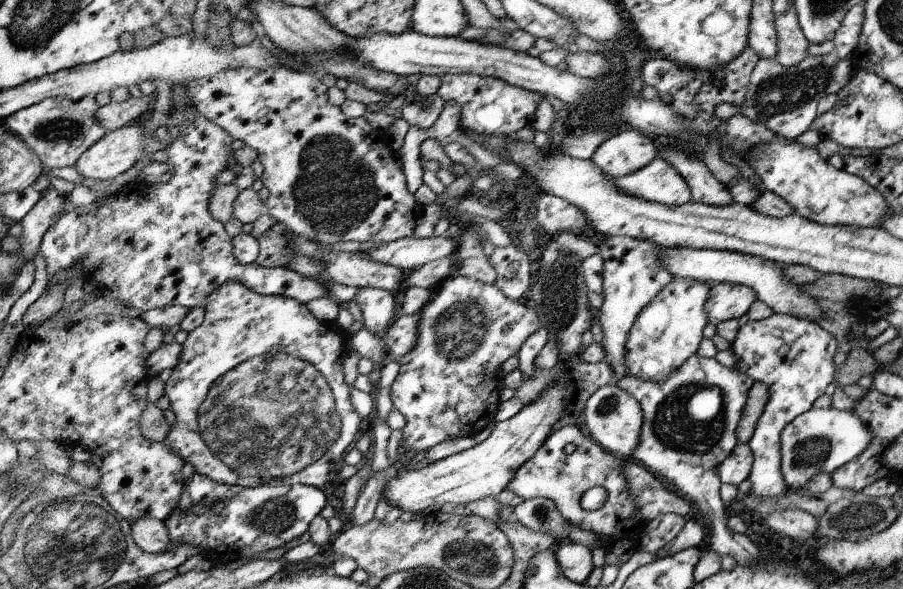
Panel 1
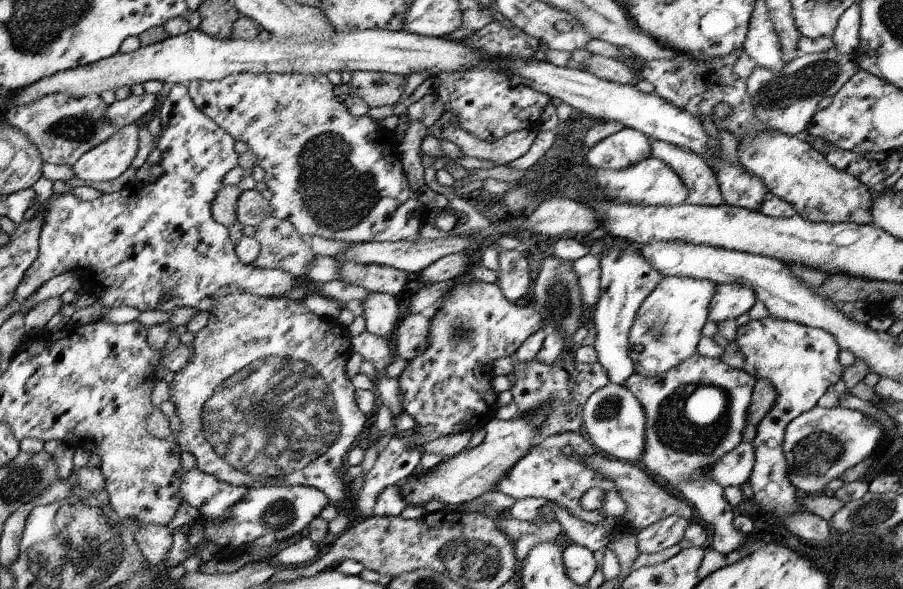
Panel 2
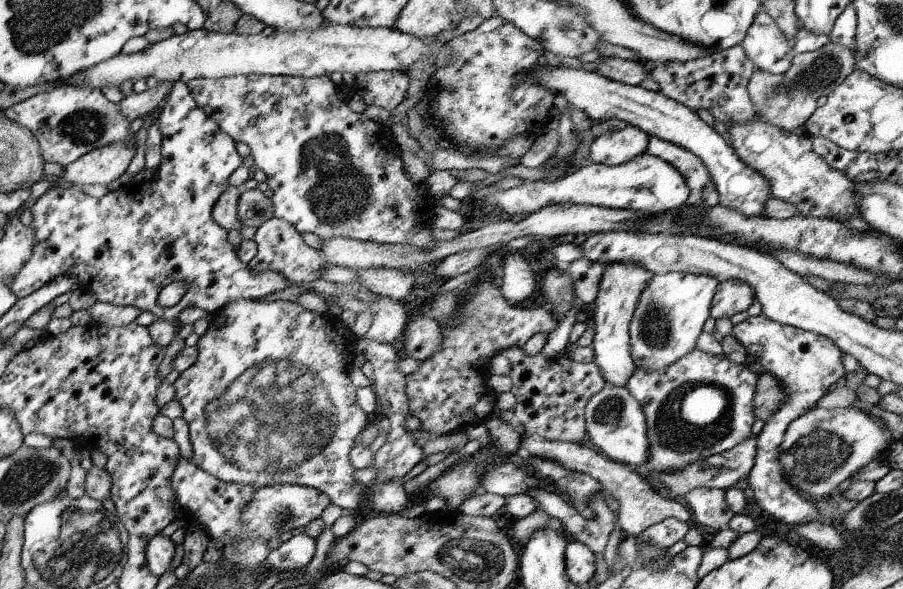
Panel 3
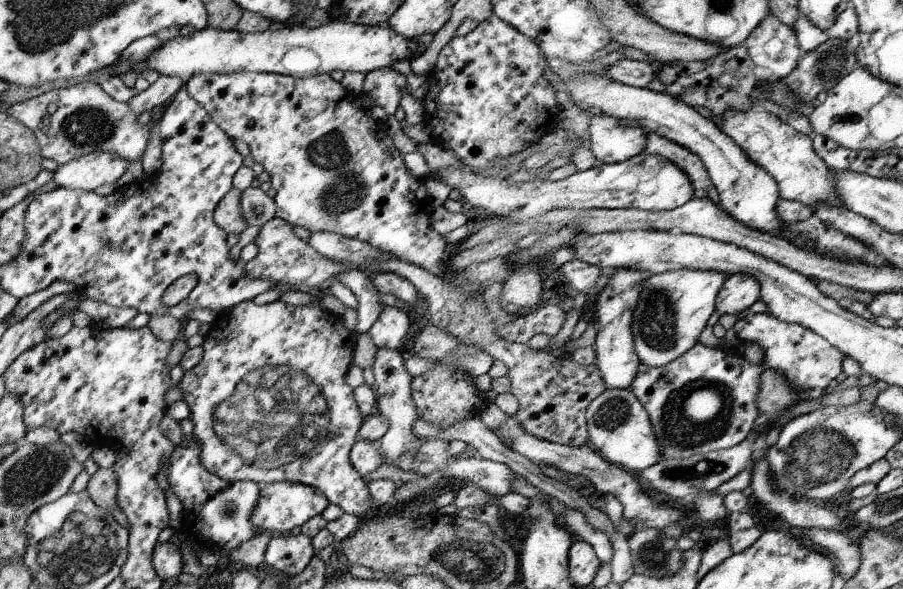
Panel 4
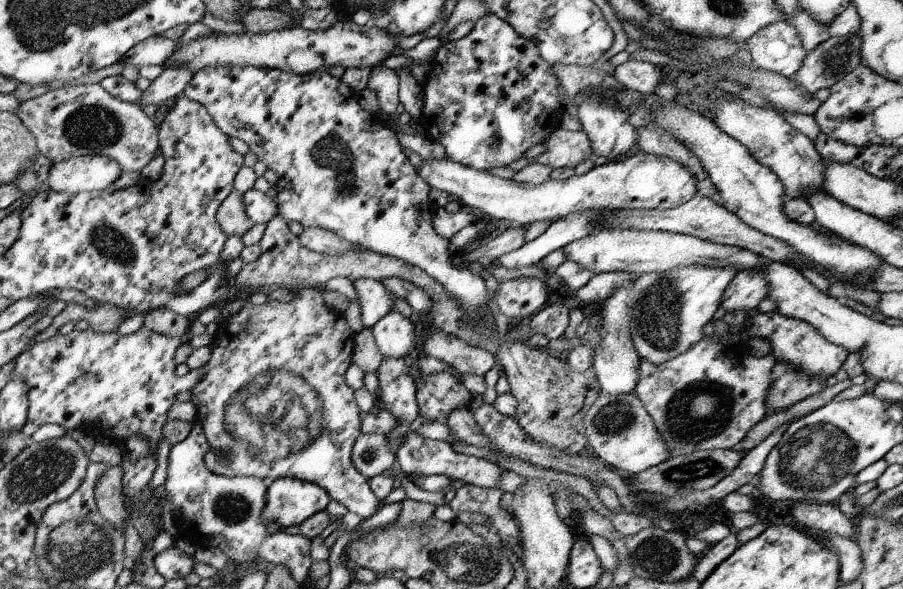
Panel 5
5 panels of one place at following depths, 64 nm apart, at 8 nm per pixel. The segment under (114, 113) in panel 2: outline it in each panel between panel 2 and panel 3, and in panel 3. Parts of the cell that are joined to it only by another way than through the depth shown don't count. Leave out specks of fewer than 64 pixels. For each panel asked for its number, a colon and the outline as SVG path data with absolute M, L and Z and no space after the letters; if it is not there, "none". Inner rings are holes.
3: M161 82L159 86L151 88L151 90L145 90L141 94L131 94L127 98L123 98L119 102L119 108L121 108L121 114L127 116L129 122L137 120L137 118L145 118L147 112L151 112L153 108L159 106L159 102L165 98L165 94L169 94L173 88L173 82Z

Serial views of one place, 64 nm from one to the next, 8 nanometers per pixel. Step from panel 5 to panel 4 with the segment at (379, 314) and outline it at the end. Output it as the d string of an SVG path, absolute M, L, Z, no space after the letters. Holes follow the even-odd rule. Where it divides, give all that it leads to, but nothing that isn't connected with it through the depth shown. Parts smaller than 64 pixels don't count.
M349 270L337 276L355 296L357 296L357 326L355 334L365 334L375 324L379 314L383 312L383 304L379 302L379 290L373 280L361 270Z

